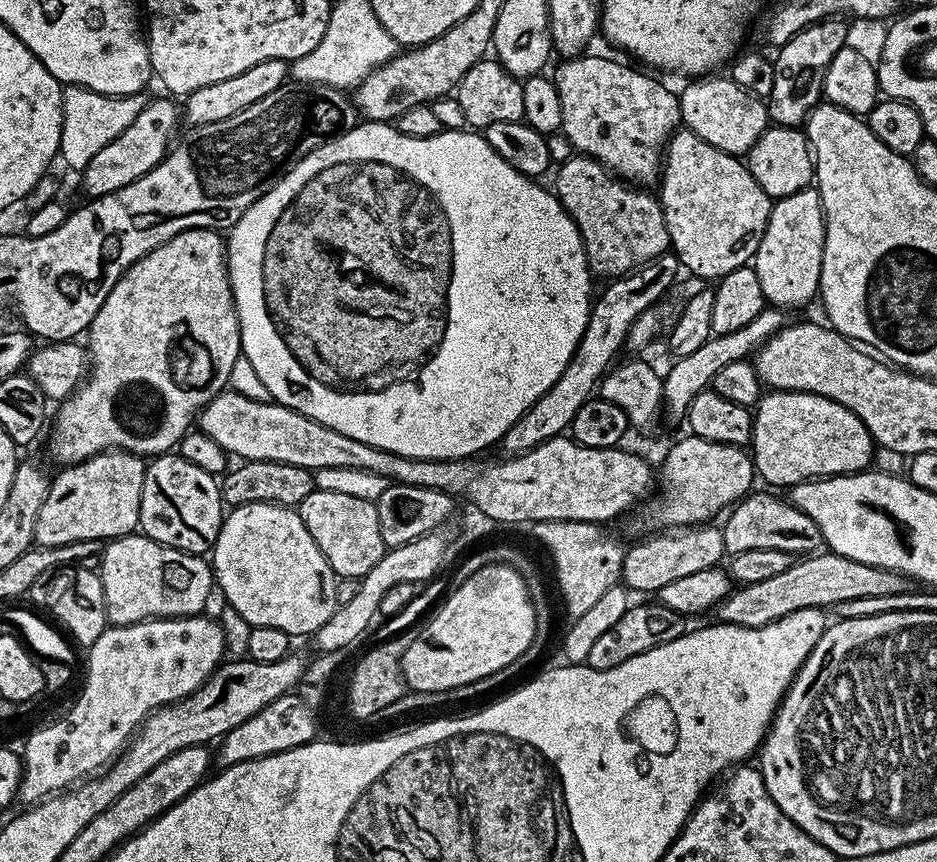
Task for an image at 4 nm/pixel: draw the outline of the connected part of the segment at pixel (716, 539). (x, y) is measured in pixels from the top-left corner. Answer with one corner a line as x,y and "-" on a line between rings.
693,526
675,530
660,530
649,540
640,540
624,553
620,578
624,588
636,592
658,594
662,586
678,582
698,570
717,567
725,559
724,533
719,527

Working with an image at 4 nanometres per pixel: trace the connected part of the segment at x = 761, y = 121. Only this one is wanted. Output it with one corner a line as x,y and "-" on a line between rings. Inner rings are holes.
705,74
699,78
692,78
687,81
684,89
679,89
680,98
680,119
687,131
698,134
702,142
710,142
718,150
722,150
731,156
743,157
758,142
758,138
770,126
768,118
768,105
761,97
752,96
742,86
738,86
727,75

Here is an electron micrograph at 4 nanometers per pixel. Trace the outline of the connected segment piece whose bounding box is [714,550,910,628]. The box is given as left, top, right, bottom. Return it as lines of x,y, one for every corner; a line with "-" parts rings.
824,550
819,554
808,554
797,559
774,578
739,585
714,610
714,616
722,624
761,628
778,618
786,618
786,614
794,614
794,610
828,610
831,604
833,607
854,598
893,596
909,591
909,588
910,581
902,574
878,566
866,566
866,562
854,562
837,552

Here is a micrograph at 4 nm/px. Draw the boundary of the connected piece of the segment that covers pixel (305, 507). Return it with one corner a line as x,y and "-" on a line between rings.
315,490
302,499
298,511
306,530
310,530
310,538
318,542
318,550
322,550
337,577
361,578
373,570
384,556
386,545
373,501
356,498
352,494

